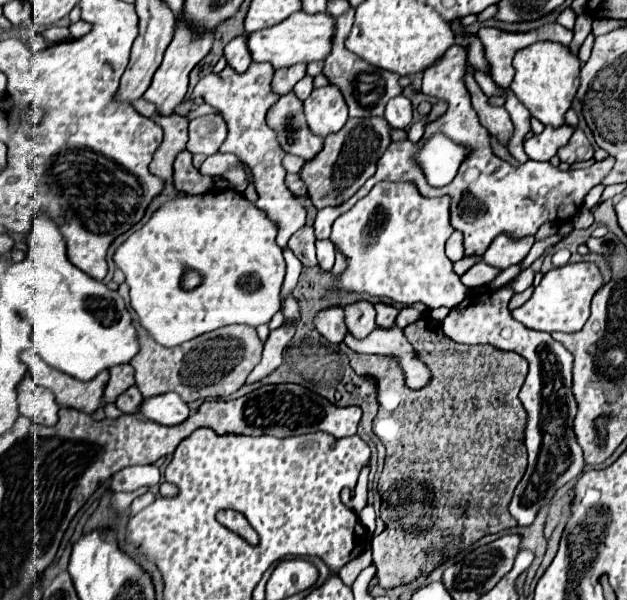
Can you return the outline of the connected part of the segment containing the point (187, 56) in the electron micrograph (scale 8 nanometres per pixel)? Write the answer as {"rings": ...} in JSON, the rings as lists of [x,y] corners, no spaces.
{"rings":[[[188,25],[176,27],[174,39],[166,49],[164,61],[158,67],[158,71],[154,73],[152,83],[144,93],[144,99],[154,103],[162,115],[170,115],[174,111],[174,107],[180,105],[180,101],[184,99],[184,95],[188,91],[188,75],[190,75],[190,71],[198,65],[200,59],[204,59],[208,55],[208,51],[212,47],[212,41],[214,41],[214,31],[208,31],[208,29],[200,31],[200,29],[192,29]]]}

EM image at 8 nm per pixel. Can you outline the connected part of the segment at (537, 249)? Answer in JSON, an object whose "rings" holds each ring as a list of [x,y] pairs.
{"rings":[[[556,233],[556,234],[548,237],[545,240],[536,241],[534,243],[534,245],[532,246],[532,248],[531,248],[530,252],[528,253],[528,255],[521,262],[521,271],[523,271],[523,270],[527,269],[528,267],[530,267],[530,265],[532,265],[532,263],[544,253],[546,248],[555,245],[562,238],[563,237],[560,234]]]}

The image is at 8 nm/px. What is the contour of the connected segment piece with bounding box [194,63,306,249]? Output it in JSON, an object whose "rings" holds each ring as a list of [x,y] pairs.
{"rings":[[[252,63],[244,75],[236,75],[232,67],[226,67],[222,73],[210,73],[202,77],[194,89],[194,97],[202,97],[208,105],[218,109],[222,119],[228,125],[228,137],[220,145],[220,153],[234,153],[238,159],[250,169],[254,187],[258,193],[256,207],[268,215],[278,227],[276,243],[280,249],[288,249],[288,239],[294,231],[304,227],[306,223],[306,209],[302,203],[294,199],[294,195],[284,185],[284,167],[282,157],[286,151],[280,147],[276,133],[268,127],[266,115],[268,109],[278,101],[278,95],[272,95],[270,81],[272,81],[272,67],[268,63]]]}

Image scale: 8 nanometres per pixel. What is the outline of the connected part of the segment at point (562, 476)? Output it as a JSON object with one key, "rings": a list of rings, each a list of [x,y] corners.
{"rings":[[[500,287],[480,299],[464,301],[460,307],[454,307],[448,313],[448,317],[442,321],[442,329],[456,343],[492,345],[500,351],[516,351],[530,365],[518,397],[528,415],[524,429],[528,469],[510,503],[510,513],[518,525],[530,525],[538,509],[552,499],[556,489],[582,473],[584,461],[576,437],[572,435],[572,419],[576,415],[576,401],[572,399],[572,355],[562,343],[556,343],[550,333],[530,331],[512,319],[508,311],[508,301],[512,295],[512,287]]]}

